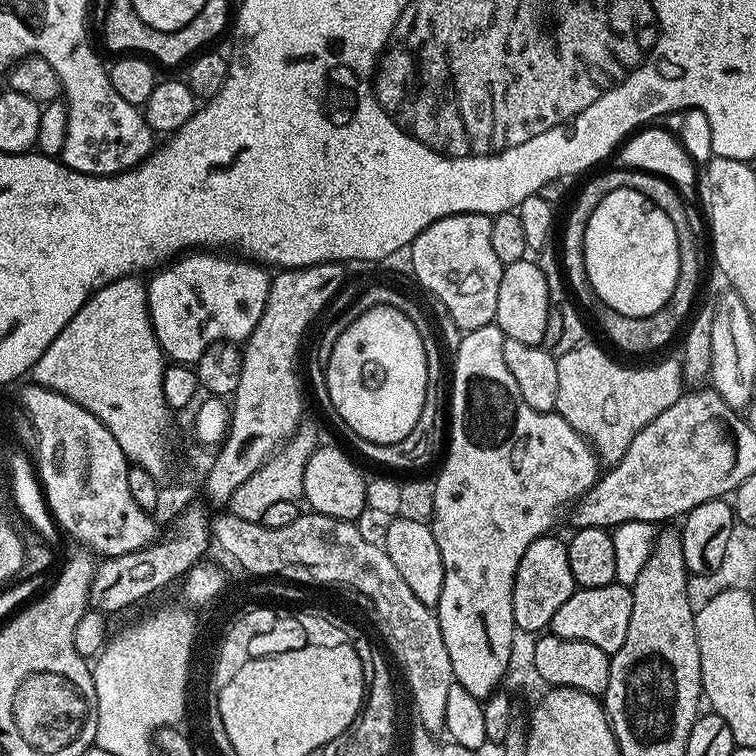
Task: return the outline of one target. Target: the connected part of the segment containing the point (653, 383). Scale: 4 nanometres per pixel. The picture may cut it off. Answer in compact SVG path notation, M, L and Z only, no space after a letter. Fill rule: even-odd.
M591 342L562 354L556 361L558 366L558 402L555 411L578 434L592 446L593 452L605 465L616 464L630 450L630 442L662 410L667 410L678 402L685 391L684 372L680 360L664 360L649 368L627 368L616 360L611 360L600 348Z

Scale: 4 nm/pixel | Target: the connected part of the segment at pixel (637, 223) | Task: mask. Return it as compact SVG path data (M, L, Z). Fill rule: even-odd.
M619 188L606 194L606 198L595 201L593 208L596 209L586 216L588 225L584 231L584 273L588 275L588 288L596 291L597 298L609 308L609 313L620 318L654 314L665 306L678 282L678 234L674 230L674 222L666 218L659 203L656 205L644 194L639 188Z

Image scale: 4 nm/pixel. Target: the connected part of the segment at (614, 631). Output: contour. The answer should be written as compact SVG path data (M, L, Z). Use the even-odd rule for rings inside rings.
M613 582L601 588L577 587L572 596L562 602L558 614L554 614L550 632L558 638L590 642L590 646L598 646L598 650L611 654L622 650L622 642L626 642L631 609L632 589L627 584Z

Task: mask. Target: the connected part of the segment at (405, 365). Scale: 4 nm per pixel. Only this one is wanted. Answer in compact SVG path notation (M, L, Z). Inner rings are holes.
M374 306L366 310L361 316L354 318L354 322L350 322L350 326L342 330L342 334L338 334L338 342L334 342L334 350L326 354L326 360L328 360L328 369L324 372L324 388L328 391L328 400L332 403L333 410L340 415L341 422L356 435L357 441L397 444L406 437L406 434L410 434L422 414L423 403L426 402L428 363L426 362L426 350L422 350L422 338L418 335L418 329L414 326L414 322L410 322L410 318L406 318L406 314L402 314L402 310L394 306Z

